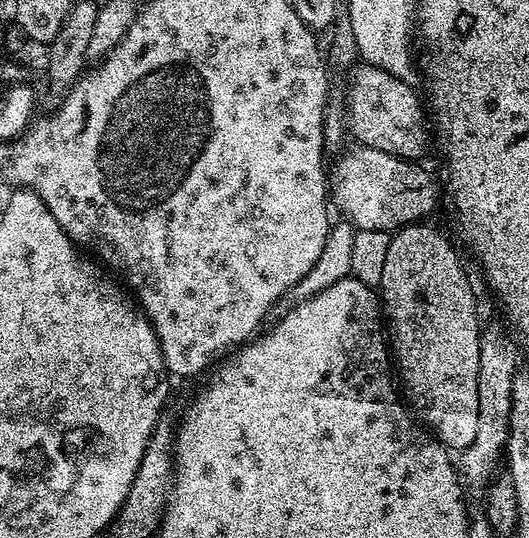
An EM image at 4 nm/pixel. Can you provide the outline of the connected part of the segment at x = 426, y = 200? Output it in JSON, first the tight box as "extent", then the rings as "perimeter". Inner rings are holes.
{"extent":[328,146,440,233],"perimeter":[[[353,146],[338,161],[334,164],[334,172],[332,168],[332,175],[328,180],[328,192],[332,197],[332,204],[335,209],[339,208],[343,212],[345,219],[349,223],[353,224],[355,229],[360,231],[366,230],[376,230],[376,231],[386,231],[388,233],[393,233],[395,230],[401,228],[403,225],[417,225],[419,222],[425,221],[427,218],[425,216],[430,216],[434,212],[434,207],[438,204],[438,192],[440,196],[440,184],[434,181],[434,176],[430,172],[425,172],[421,167],[423,166],[418,162],[411,162],[408,160],[401,160],[398,156],[393,156],[392,154],[384,154],[384,150],[372,150],[371,148],[364,148],[361,146]]]}

